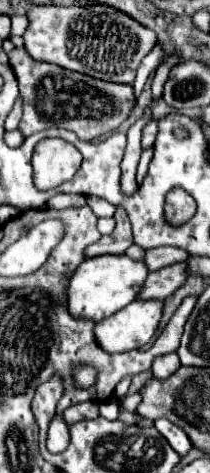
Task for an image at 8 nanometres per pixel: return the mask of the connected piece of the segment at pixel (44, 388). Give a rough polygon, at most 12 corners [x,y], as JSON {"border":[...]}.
{"border":[[54,374],[37,387],[31,403],[35,409],[53,409],[63,397],[63,379]]}

